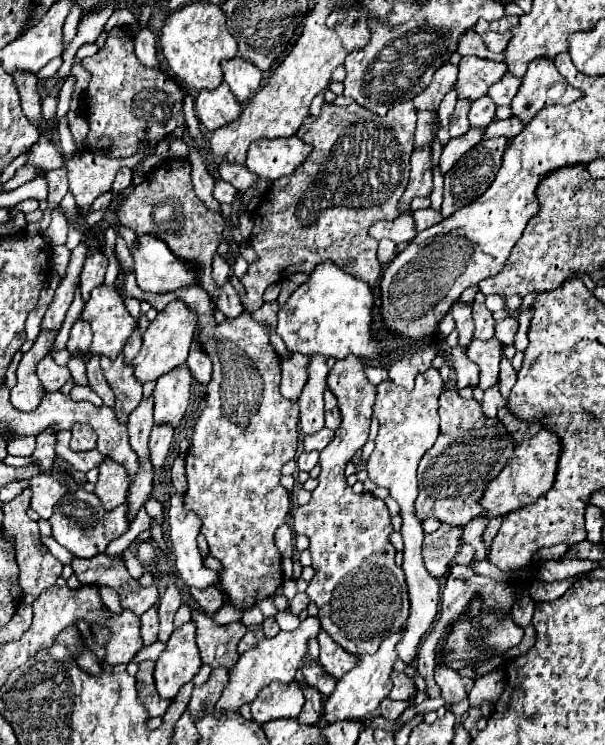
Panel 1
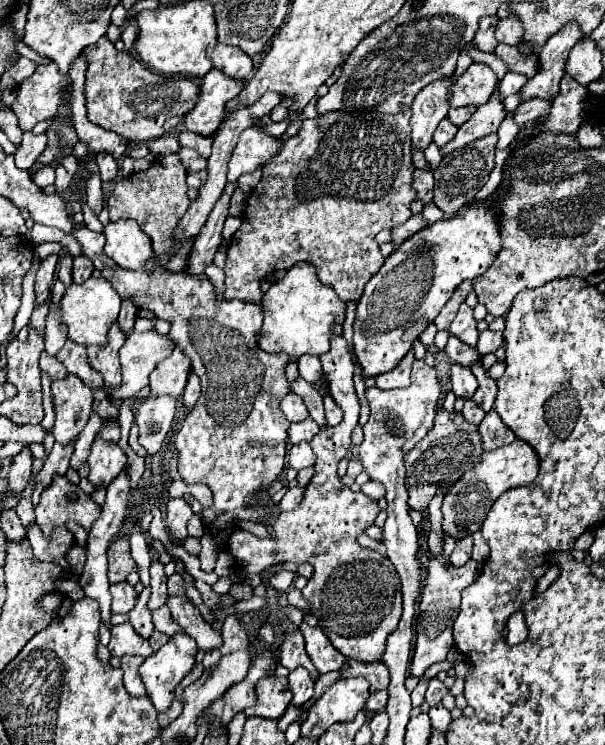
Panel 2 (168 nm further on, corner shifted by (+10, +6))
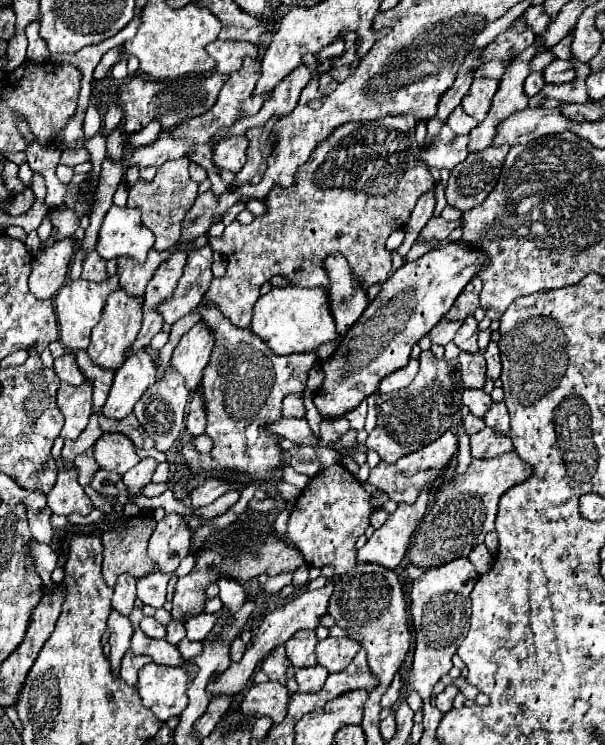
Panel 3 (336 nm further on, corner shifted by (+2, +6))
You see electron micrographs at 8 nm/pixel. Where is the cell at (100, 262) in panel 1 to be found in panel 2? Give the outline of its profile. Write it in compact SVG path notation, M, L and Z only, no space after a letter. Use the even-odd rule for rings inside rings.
M84 255L74 259L74 273L72 273L74 275L74 283L84 283L86 279L92 277L92 271L94 271L94 267L92 267L90 259L86 259Z

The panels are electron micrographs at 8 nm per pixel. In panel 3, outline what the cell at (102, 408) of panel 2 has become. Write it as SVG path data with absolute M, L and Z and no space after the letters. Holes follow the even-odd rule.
M96 411L100 427L104 433L124 433L136 447L152 447L152 439L142 431L138 419L134 415L128 415L126 419L110 419L106 415L102 415L102 411Z

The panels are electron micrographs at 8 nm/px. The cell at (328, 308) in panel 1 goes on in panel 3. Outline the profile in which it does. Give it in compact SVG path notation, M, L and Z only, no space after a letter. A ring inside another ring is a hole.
M288 283L286 287L272 287L270 293L262 295L254 307L250 327L276 355L314 353L322 343L334 341L336 337L336 323L330 315L328 291L322 287L308 289L294 283Z

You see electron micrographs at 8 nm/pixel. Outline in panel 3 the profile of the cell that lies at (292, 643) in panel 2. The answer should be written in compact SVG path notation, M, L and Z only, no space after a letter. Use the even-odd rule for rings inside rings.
M298 631L286 641L286 655L290 663L300 669L300 667L314 667L316 665L316 655L314 647L318 643L318 637L314 631Z

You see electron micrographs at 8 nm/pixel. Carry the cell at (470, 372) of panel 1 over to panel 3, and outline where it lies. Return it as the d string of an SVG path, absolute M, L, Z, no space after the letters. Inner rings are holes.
M464 389L462 403L468 405L476 417L484 417L486 407L490 407L490 395L484 389Z

